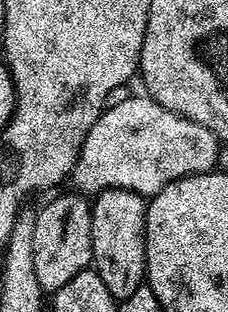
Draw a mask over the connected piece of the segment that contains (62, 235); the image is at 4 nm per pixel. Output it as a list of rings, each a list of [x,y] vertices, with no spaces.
[[[78,192],[71,194],[61,194],[54,202],[49,202],[45,207],[37,210],[35,220],[35,276],[41,286],[42,291],[52,292],[58,290],[71,280],[72,276],[77,275],[81,270],[88,269],[93,259],[93,241],[91,240],[91,220],[93,211],[91,202],[86,195]]]

